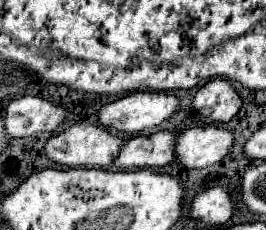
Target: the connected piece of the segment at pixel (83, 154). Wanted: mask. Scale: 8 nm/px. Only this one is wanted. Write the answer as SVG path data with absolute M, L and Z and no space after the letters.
M72 125L50 137L44 153L50 161L64 167L108 167L118 155L120 137L112 137L98 125Z

